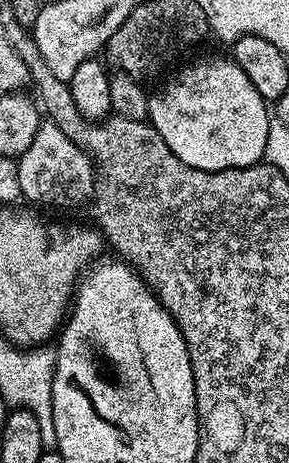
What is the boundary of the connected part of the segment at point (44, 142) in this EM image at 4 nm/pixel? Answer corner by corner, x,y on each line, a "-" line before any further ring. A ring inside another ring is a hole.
49,121
40,124
37,136
33,136
33,144
29,144
29,149
17,159
17,180
20,195
36,202
31,203
36,207
75,210
86,202
88,205
95,197
95,176
90,158
73,144
73,140
69,140
69,136
65,136
65,132
61,132
61,128

